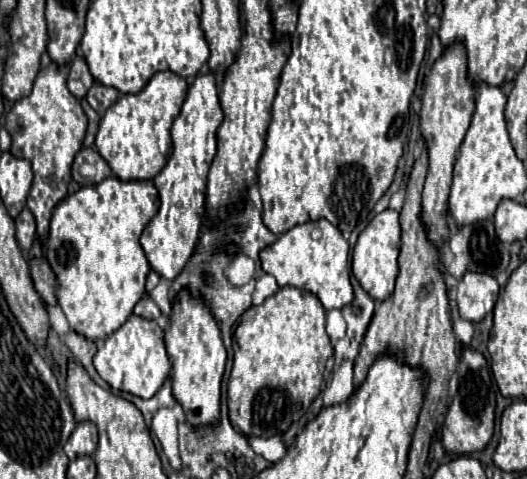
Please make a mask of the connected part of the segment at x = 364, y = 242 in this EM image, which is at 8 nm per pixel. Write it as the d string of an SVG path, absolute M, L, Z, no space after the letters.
M387 209L379 215L375 215L371 219L371 223L361 231L361 235L355 243L353 263L351 263L353 275L357 277L361 287L365 287L365 291L369 291L369 295L373 295L375 301L383 301L393 293L395 279L397 279L397 273L399 273L399 265L397 265L399 249L401 249L399 213L393 211L393 209Z

